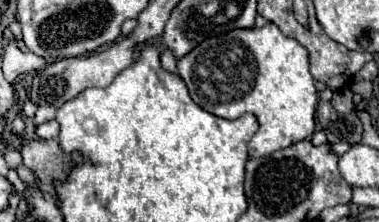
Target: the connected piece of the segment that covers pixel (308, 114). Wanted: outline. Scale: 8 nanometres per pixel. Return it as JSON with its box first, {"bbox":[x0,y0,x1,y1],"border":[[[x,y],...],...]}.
{"bbox":[178,22,318,158],"border":[[[268,22],[264,28],[250,30],[232,30],[222,36],[214,36],[198,44],[190,54],[186,54],[178,62],[178,76],[188,86],[190,98],[206,112],[220,118],[240,118],[242,112],[252,112],[260,124],[258,132],[248,142],[248,154],[252,158],[274,154],[276,150],[288,148],[298,140],[306,140],[312,136],[316,126],[316,106],[318,106],[318,90],[314,86],[314,78],[308,70],[308,52],[296,40],[286,38],[280,28]]]}

